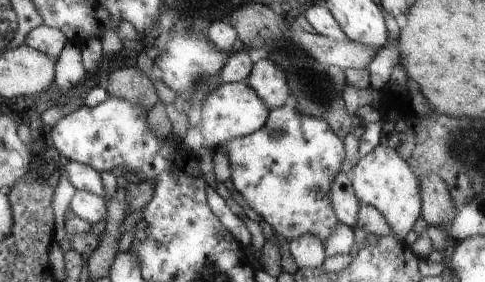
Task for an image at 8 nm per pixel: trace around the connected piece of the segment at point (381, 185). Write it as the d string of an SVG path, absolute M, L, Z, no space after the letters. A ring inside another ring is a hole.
M374 145L370 153L361 155L361 159L350 173L353 193L360 204L372 206L383 215L391 225L393 235L403 242L422 211L421 189L419 179L401 155L385 145Z

